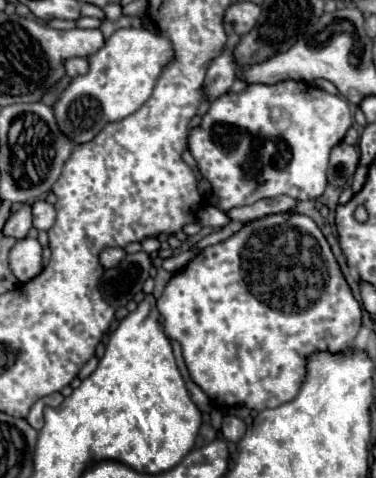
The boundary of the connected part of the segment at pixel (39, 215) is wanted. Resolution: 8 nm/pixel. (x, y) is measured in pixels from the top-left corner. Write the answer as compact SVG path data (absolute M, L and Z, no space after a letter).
M36 201L32 205L32 215L34 215L34 227L38 231L48 231L54 225L54 219L56 219L52 205L46 203L46 201Z

